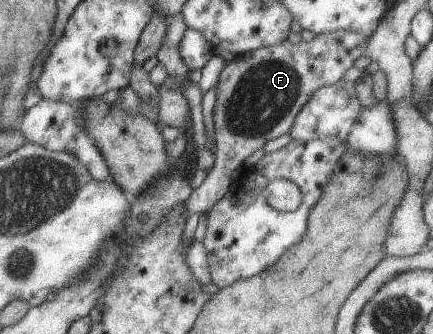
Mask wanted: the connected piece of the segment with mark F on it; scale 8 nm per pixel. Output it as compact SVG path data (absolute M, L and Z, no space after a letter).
M339 30L325 35L316 35L310 42L301 40L298 44L284 42L262 47L252 52L237 55L234 60L225 64L218 77L215 88L216 102L213 108L214 121L214 164L207 173L202 184L192 190L189 199L183 203L186 214L200 215L209 211L227 192L231 172L234 172L256 150L269 141L289 133L295 116L305 105L314 91L320 87L335 84L353 65L353 62L363 55L369 37L360 33Z

